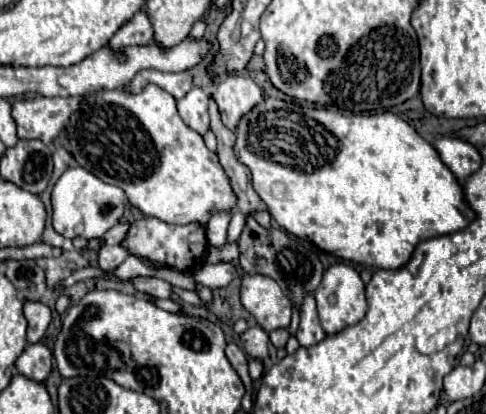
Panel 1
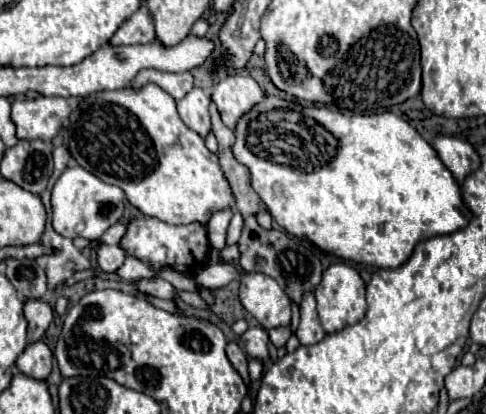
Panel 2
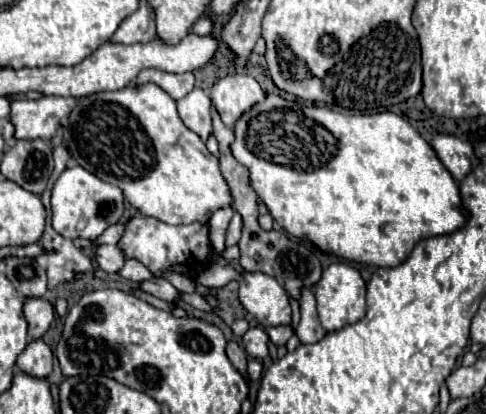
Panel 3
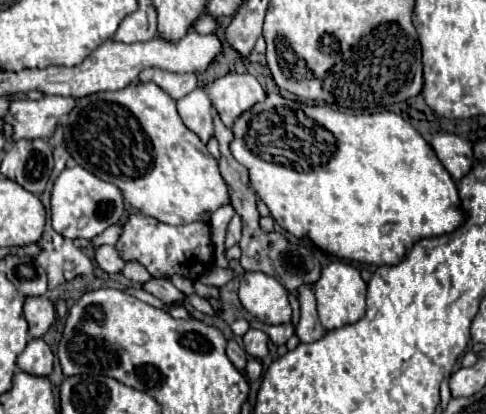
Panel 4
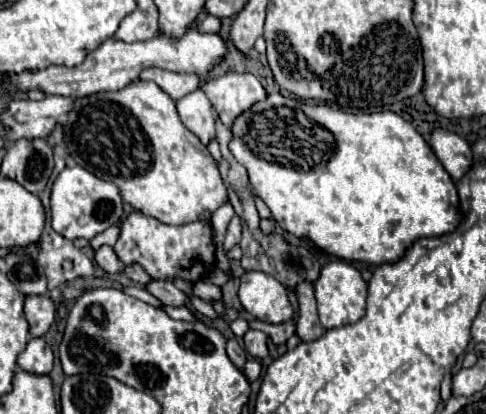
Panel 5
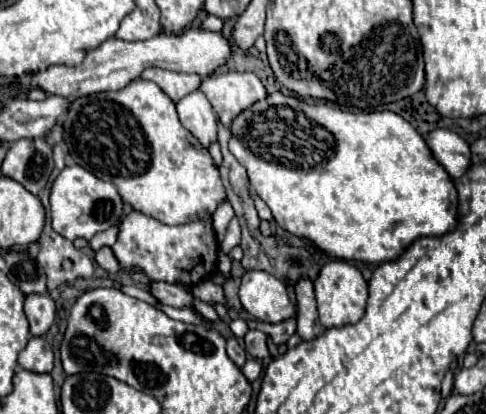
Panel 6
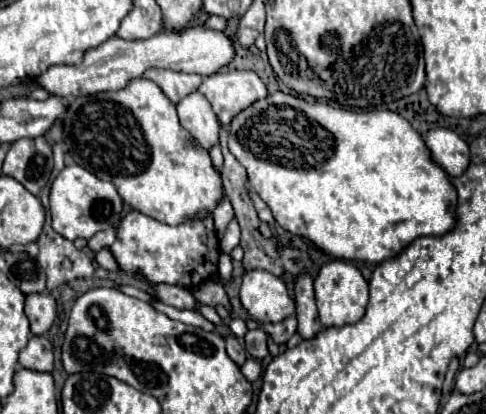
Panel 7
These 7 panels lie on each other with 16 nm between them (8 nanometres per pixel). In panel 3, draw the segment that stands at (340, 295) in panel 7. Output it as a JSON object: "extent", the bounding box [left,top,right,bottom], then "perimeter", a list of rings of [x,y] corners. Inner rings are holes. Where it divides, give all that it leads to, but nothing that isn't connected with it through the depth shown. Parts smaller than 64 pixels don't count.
{"extent":[314,262,366,332],"perimeter":[[[334,262],[324,268],[320,282],[314,288],[318,300],[318,316],[326,332],[338,330],[348,324],[356,324],[366,314],[366,282],[362,280],[360,272],[344,262]]]}

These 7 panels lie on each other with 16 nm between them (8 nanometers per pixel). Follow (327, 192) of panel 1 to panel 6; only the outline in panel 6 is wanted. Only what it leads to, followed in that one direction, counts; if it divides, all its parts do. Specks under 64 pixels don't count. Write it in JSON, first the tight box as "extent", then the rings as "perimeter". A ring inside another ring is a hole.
{"extent":[230,92,458,264],"perimeter":[[[274,92],[274,94],[268,94],[264,100],[258,100],[256,104],[252,104],[244,112],[240,112],[230,126],[230,132],[232,132],[230,152],[248,170],[250,186],[268,204],[276,224],[294,236],[312,240],[318,248],[322,248],[326,254],[330,254],[334,258],[358,260],[358,262],[368,262],[368,264],[382,264],[386,260],[398,258],[416,238],[442,236],[442,234],[456,228],[456,222],[458,222],[456,220],[456,204],[458,204],[458,200],[456,200],[456,188],[454,188],[448,172],[434,160],[424,138],[412,128],[412,124],[406,122],[402,116],[390,112],[390,110],[380,110],[380,112],[359,111],[356,114],[350,109],[333,106],[327,102],[312,102],[312,100],[302,100],[296,96],[286,96],[282,92]]]}

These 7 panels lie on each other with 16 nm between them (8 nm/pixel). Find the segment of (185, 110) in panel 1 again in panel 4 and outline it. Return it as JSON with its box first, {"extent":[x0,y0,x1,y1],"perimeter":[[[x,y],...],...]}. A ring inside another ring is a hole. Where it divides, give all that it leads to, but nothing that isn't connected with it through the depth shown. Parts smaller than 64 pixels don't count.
{"extent":[176,88,214,144],"perimeter":[[[196,88],[176,104],[184,126],[192,130],[204,144],[208,144],[208,140],[214,136],[214,116],[206,92],[202,88]]]}

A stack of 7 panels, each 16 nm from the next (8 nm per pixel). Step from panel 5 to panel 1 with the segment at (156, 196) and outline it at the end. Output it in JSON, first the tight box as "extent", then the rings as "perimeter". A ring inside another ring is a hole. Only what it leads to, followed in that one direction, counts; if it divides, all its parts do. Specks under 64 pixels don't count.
{"extent":[66,84,236,226],"perimeter":[[[156,84],[144,86],[138,94],[128,90],[100,90],[86,96],[80,108],[70,116],[66,138],[72,158],[106,184],[122,188],[128,202],[144,216],[154,216],[168,224],[198,222],[204,226],[214,212],[232,210],[236,204],[236,196],[218,164],[218,156],[206,148],[198,132],[182,122],[176,110],[176,100]]]}

